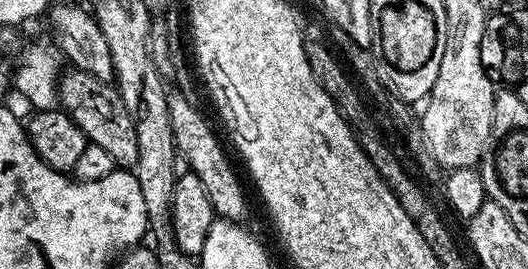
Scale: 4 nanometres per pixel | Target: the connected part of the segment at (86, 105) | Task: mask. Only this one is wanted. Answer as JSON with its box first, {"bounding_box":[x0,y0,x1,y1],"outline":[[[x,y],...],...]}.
{"bounding_box":[58,69,140,169],"outline":[[[70,69],[59,78],[58,98],[61,106],[74,118],[76,125],[80,125],[89,142],[100,145],[100,149],[104,149],[104,153],[112,157],[115,168],[132,169],[137,165],[140,145],[136,141],[134,122],[124,105],[122,94],[113,82],[105,83],[88,73]]]}

